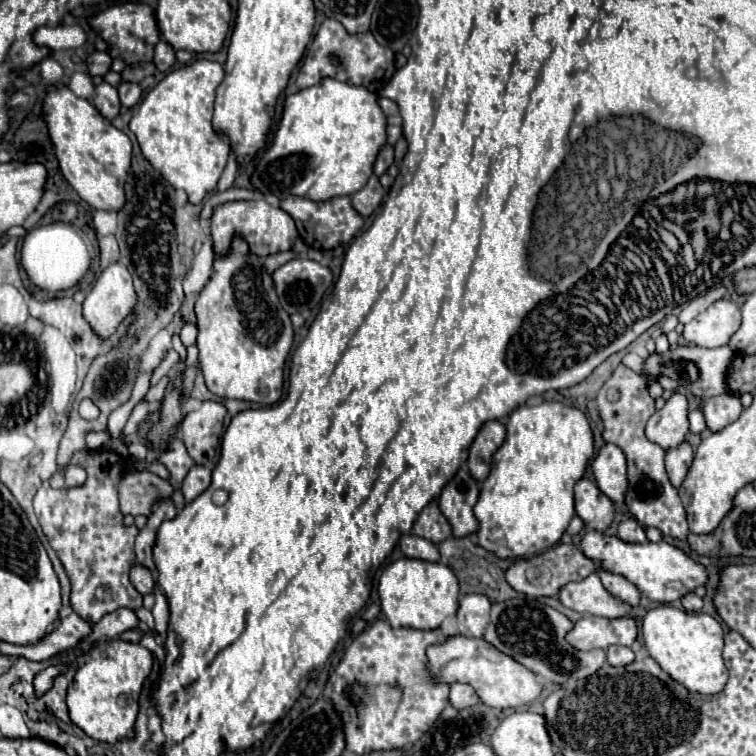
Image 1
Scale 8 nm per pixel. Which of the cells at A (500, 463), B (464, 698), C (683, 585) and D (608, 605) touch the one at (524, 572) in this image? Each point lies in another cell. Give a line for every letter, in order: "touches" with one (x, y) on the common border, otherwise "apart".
A: touches (538, 553)
B: apart
C: touches (587, 557)
D: touches (575, 581)

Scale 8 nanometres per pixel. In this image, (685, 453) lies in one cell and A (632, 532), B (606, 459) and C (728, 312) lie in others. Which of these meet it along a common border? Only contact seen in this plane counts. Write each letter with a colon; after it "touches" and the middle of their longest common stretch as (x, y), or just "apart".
A: apart
B: apart
C: apart

